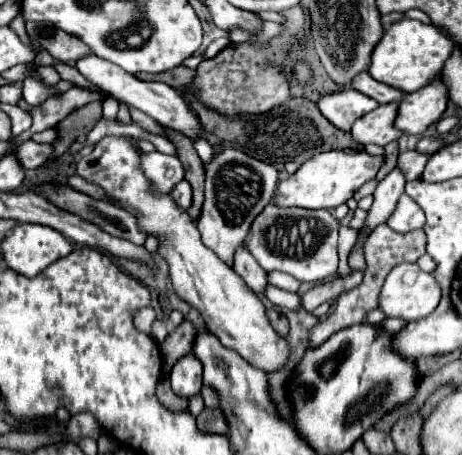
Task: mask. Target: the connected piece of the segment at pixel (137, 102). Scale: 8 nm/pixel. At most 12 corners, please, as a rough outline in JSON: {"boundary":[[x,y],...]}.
{"boundary":[[87,54],[75,68],[99,90],[155,122],[203,136],[185,100]]}

